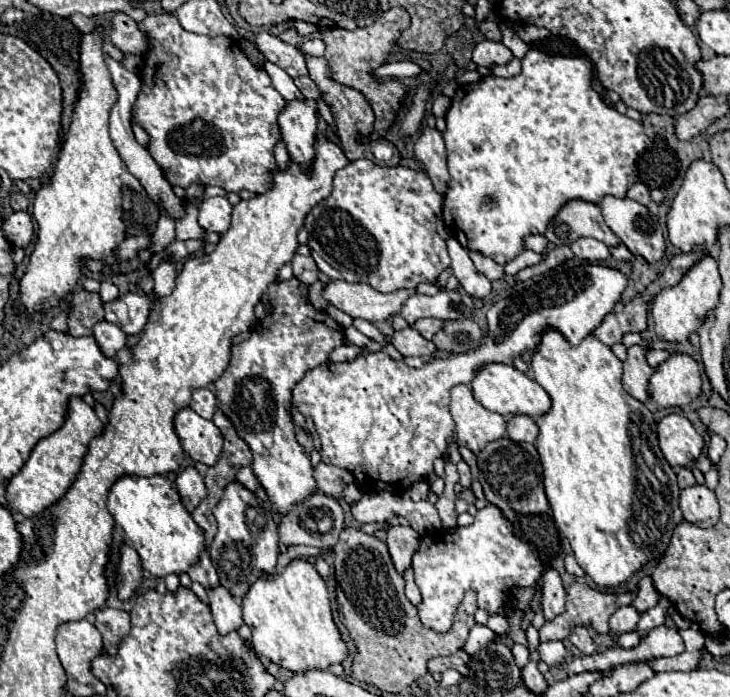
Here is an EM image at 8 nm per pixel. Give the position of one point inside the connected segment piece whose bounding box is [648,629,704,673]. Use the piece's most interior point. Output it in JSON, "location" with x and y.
{"location":[689,660]}

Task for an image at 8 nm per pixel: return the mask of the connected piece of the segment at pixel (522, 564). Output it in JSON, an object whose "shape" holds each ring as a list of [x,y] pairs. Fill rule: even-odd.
{"shape":[[[486,505],[484,509],[480,509],[474,517],[474,523],[468,527],[458,527],[456,533],[440,529],[440,531],[424,535],[416,555],[412,559],[412,567],[414,567],[414,581],[422,593],[422,603],[418,605],[418,615],[426,627],[440,631],[440,633],[450,629],[454,611],[468,589],[474,589],[478,593],[482,609],[486,609],[488,613],[498,613],[498,609],[502,607],[502,603],[506,601],[506,597],[510,595],[510,591],[514,587],[530,587],[542,577],[540,559],[522,539],[514,537],[510,523],[502,517],[502,511],[494,505]]]}

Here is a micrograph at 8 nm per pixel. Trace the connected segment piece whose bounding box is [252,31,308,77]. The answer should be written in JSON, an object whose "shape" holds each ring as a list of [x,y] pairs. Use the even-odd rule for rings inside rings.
{"shape":[[[266,31],[254,33],[252,43],[256,45],[256,49],[258,49],[270,63],[282,67],[290,77],[308,75],[304,55],[302,55],[294,45],[288,45],[288,43],[280,41],[278,37],[266,33]]]}

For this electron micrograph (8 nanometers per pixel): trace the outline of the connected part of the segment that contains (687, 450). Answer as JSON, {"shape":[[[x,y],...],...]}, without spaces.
{"shape":[[[674,413],[658,423],[658,441],[666,461],[674,469],[692,465],[704,447],[704,437],[692,427],[692,423]]]}

